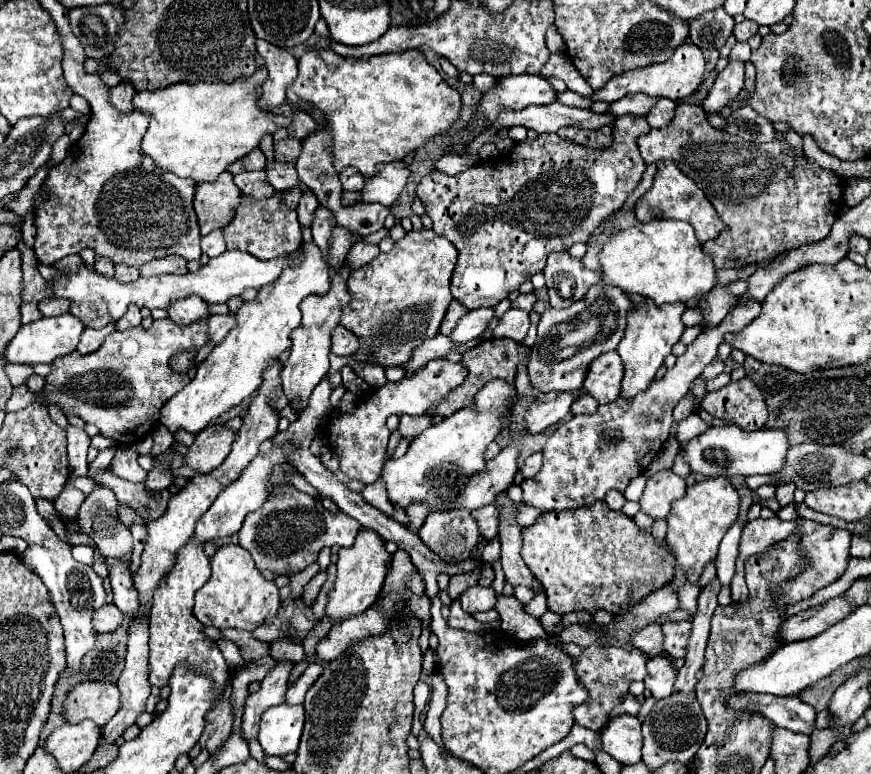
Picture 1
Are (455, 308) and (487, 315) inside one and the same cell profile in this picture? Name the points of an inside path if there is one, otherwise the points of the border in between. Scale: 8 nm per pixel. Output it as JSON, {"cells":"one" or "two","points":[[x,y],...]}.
{"cells":"two","points":[[450,336],[452,334],[452,331],[455,330],[456,325],[460,322],[460,319],[462,319],[462,317],[466,313],[468,313],[469,310]]}

